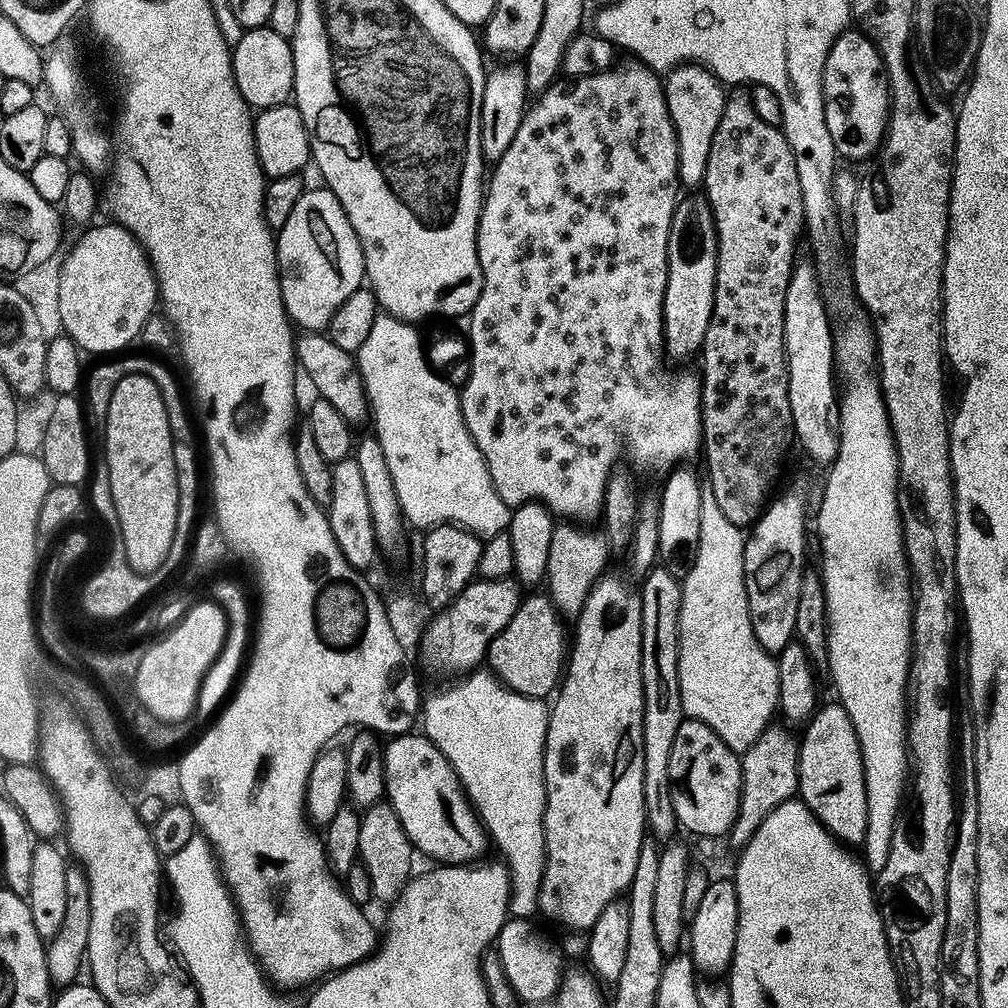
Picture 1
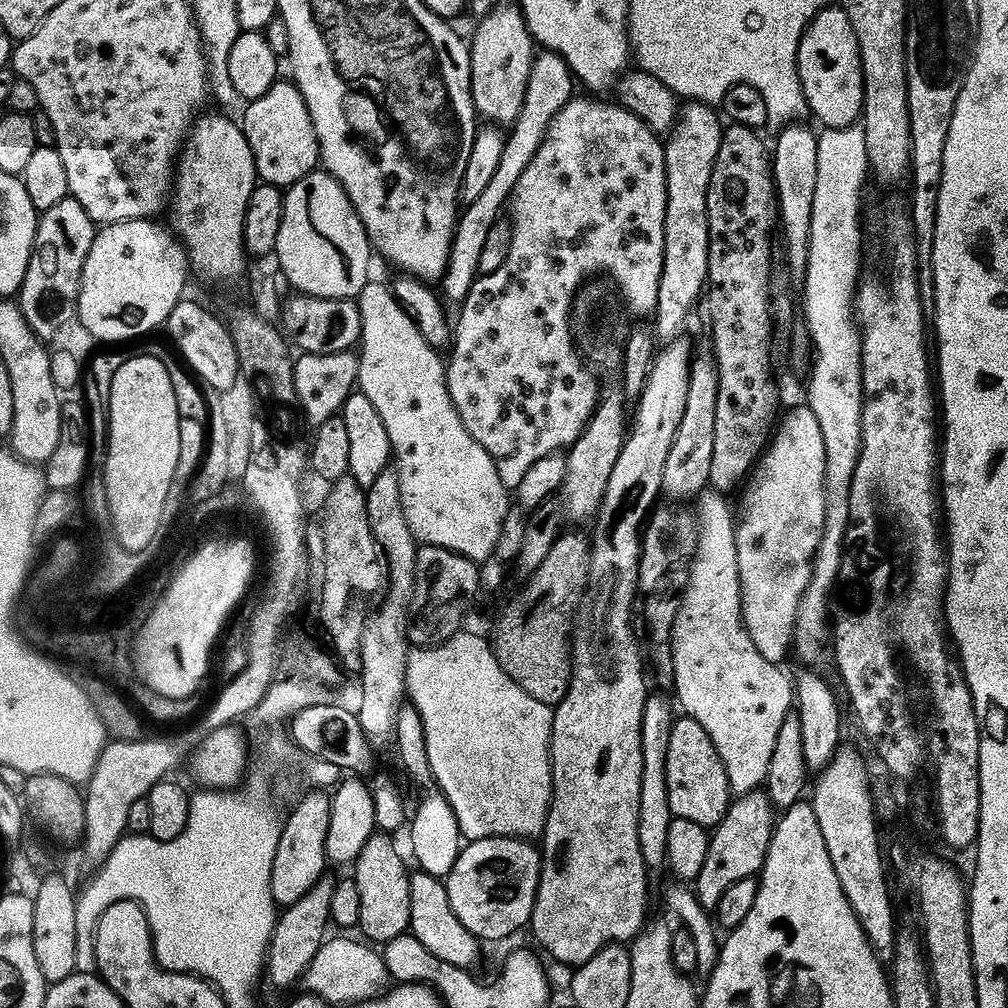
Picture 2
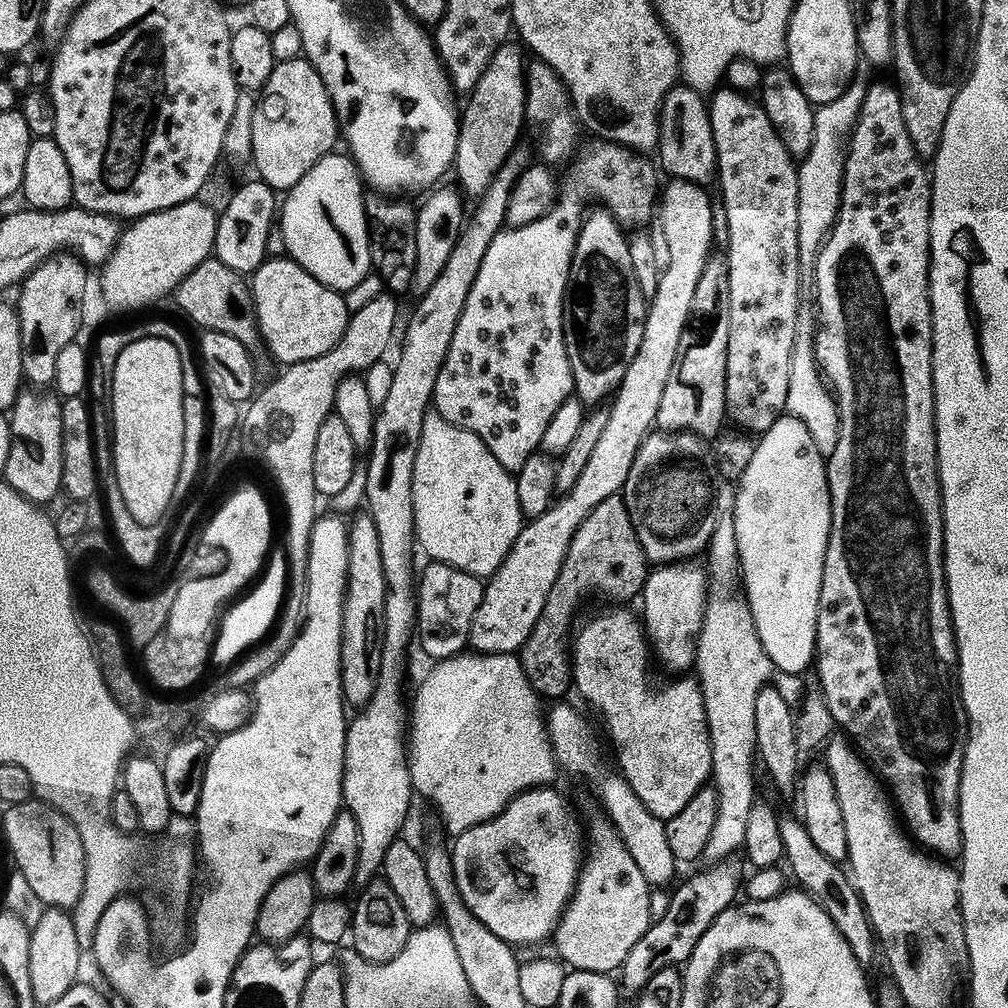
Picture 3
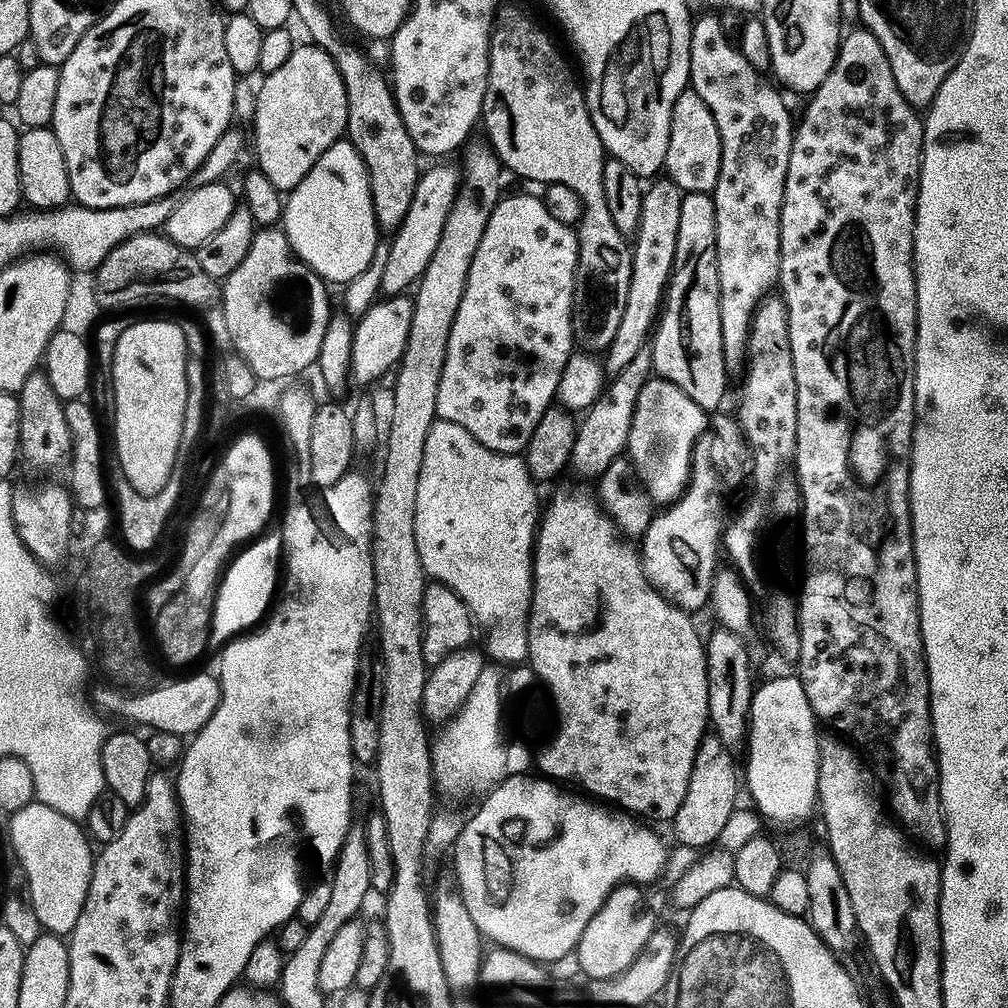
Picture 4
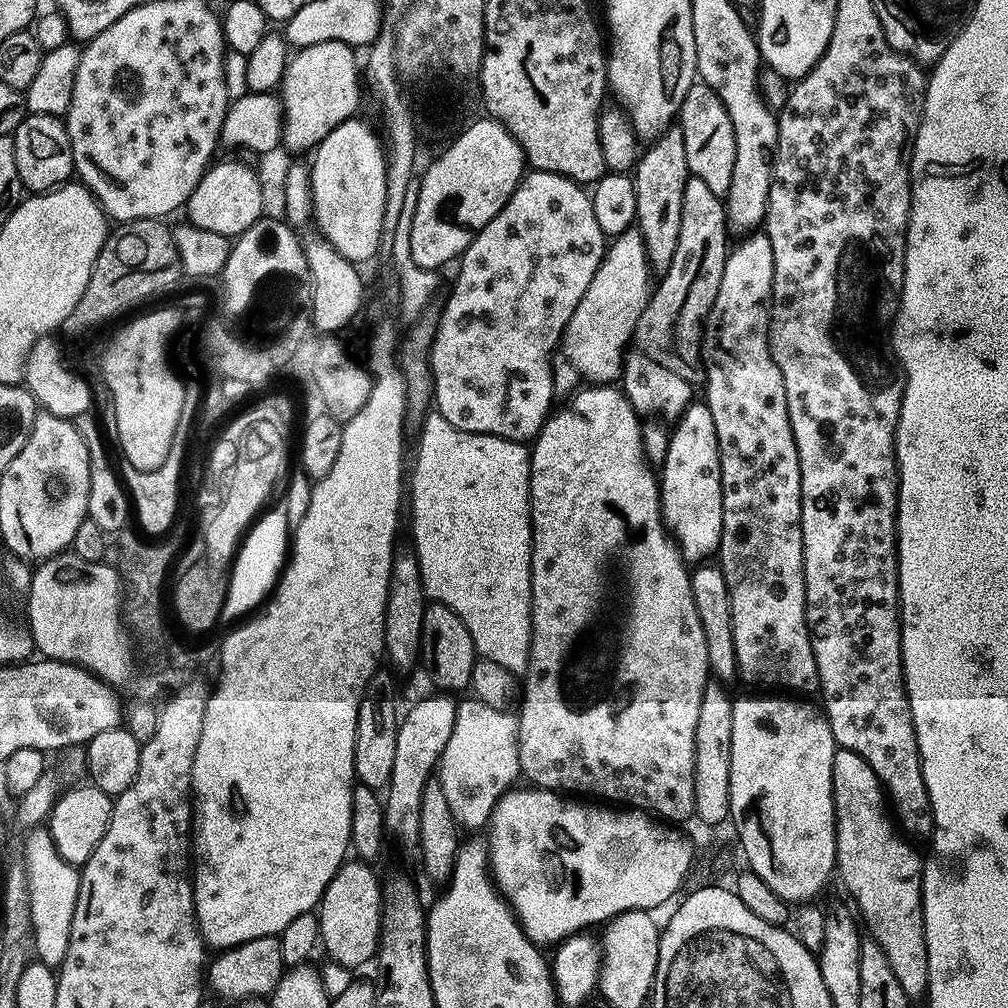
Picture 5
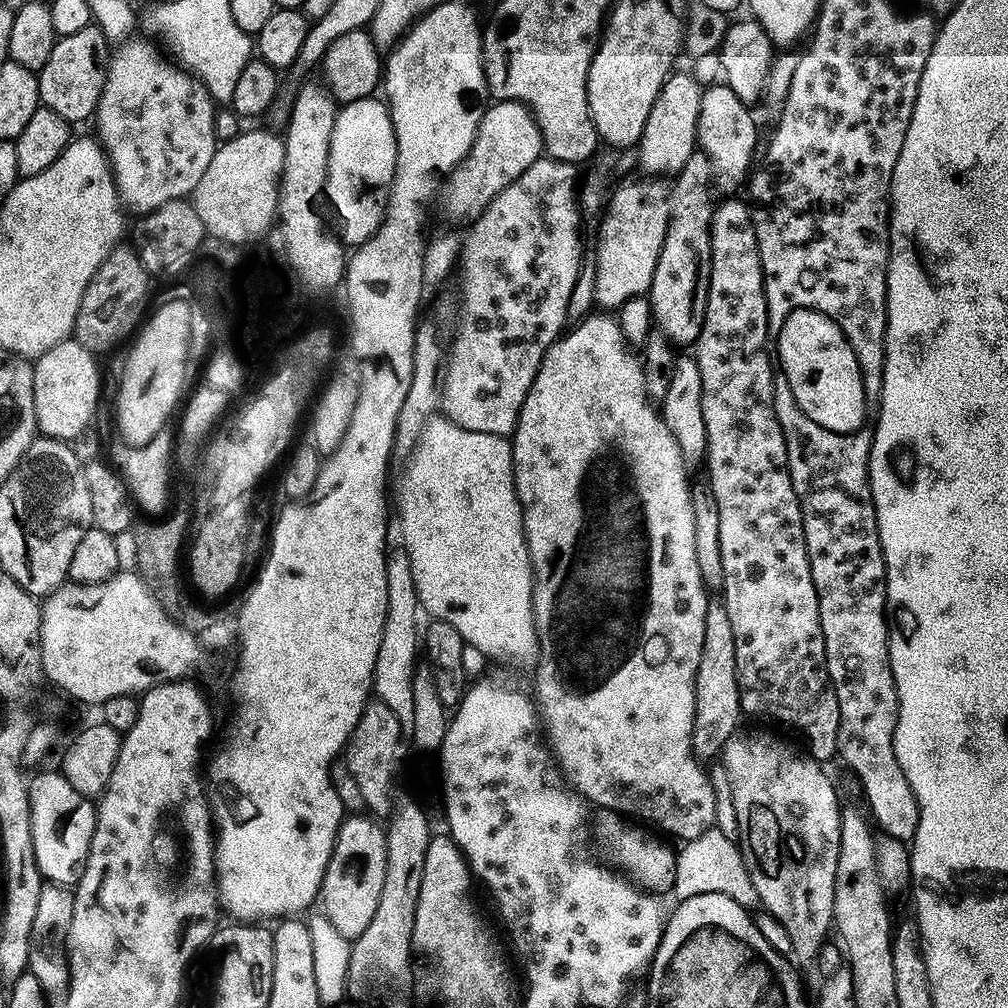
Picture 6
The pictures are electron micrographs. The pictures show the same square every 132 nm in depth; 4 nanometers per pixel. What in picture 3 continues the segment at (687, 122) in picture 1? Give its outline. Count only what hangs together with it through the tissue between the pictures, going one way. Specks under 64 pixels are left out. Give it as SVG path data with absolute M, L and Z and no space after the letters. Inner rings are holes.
M675 178L663 185L658 196L658 220L660 216L660 236L664 239L664 250L662 246L663 264L659 269L657 278L657 293L647 305L644 318L644 333L642 334L638 350L634 358L626 366L626 374L620 380L620 387L615 389L611 397L612 404L608 408L606 426L602 426L602 434L582 474L578 474L578 482L570 491L563 493L555 502L552 502L548 509L541 516L529 519L523 525L514 538L512 548L506 554L502 566L494 570L492 576L487 577L482 602L472 619L472 625L468 628L468 644L478 652L511 652L519 653L525 642L532 639L537 631L536 624L541 623L540 615L546 606L546 598L562 570L562 562L566 558L566 550L578 530L578 526L606 498L617 495L623 489L626 482L626 474L630 474L630 466L634 462L634 454L638 446L648 435L650 429L656 424L658 414L658 402L662 399L662 386L666 384L666 378L670 376L670 366L673 365L674 354L678 348L678 338L682 334L685 324L688 322L688 311L690 302L694 298L694 286L698 284L701 277L704 263L710 255L710 244L712 242L712 200L708 197L708 188L703 184L695 184L689 180L678 180Z

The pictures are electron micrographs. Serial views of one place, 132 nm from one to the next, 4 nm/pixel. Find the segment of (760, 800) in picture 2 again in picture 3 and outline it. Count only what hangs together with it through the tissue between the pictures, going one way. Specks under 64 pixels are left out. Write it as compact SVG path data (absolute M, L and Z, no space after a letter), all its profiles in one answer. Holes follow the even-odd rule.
M725 858L707 865L705 872L696 872L689 880L681 879L668 897L666 915L649 925L649 928L634 944L620 967L621 983L628 988L639 989L652 978L658 970L668 966L680 966L688 960L697 945L698 939L706 932L710 922L737 899L736 891L742 888L742 875L736 864ZM681 883L681 884L680 884ZM680 884L680 885L679 885ZM736 896L736 897L735 897Z

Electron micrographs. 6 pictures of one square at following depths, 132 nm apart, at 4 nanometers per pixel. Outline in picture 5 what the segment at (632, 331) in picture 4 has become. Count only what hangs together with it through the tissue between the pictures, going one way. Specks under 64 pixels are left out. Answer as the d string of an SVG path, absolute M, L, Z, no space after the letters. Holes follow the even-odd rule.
M669 126L645 148L639 153L631 177L636 195L634 224L644 239L649 269L653 273L663 274L674 258L674 246L678 244L678 230L682 226L682 190L690 175L682 130L678 126Z

